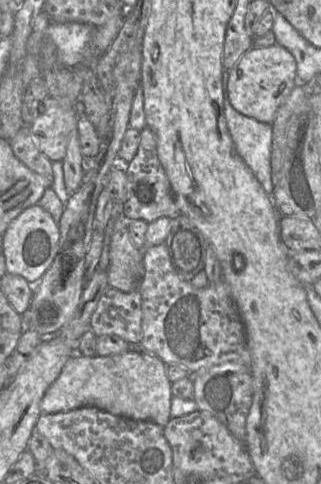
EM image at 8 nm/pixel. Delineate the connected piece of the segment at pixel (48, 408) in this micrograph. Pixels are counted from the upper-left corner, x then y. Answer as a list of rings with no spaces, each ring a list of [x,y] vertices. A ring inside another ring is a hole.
[[[133,347],[130,350],[111,356],[85,357],[73,355],[64,365],[60,375],[48,388],[40,403],[42,414],[67,412],[72,409],[93,406],[115,416],[140,421],[150,421],[165,427],[171,419],[172,383],[167,374],[167,365],[157,356],[146,354]]]

